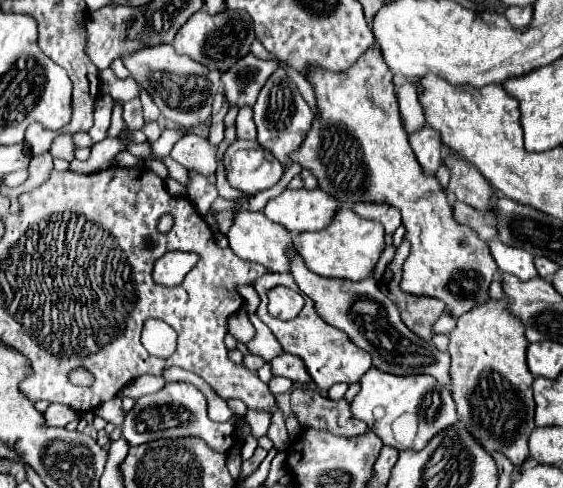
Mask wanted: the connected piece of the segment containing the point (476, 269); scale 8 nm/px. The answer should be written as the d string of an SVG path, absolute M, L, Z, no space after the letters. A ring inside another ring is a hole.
M370 48L350 70L342 74L312 70L308 82L314 86L320 118L314 120L312 130L308 132L302 146L292 154L292 160L298 160L304 168L312 170L312 174L320 182L320 188L326 190L330 196L340 198L342 204L356 204L360 200L386 202L402 212L406 238L412 244L410 256L404 262L404 274L400 282L402 290L418 296L432 296L444 300L448 312L454 318L462 316L474 306L480 306L480 302L488 298L488 288L498 274L498 266L488 250L488 244L478 234L474 234L470 226L462 226L454 220L452 206L438 178L434 174L426 174L420 162L414 158L398 108L394 74L386 66L380 48Z

